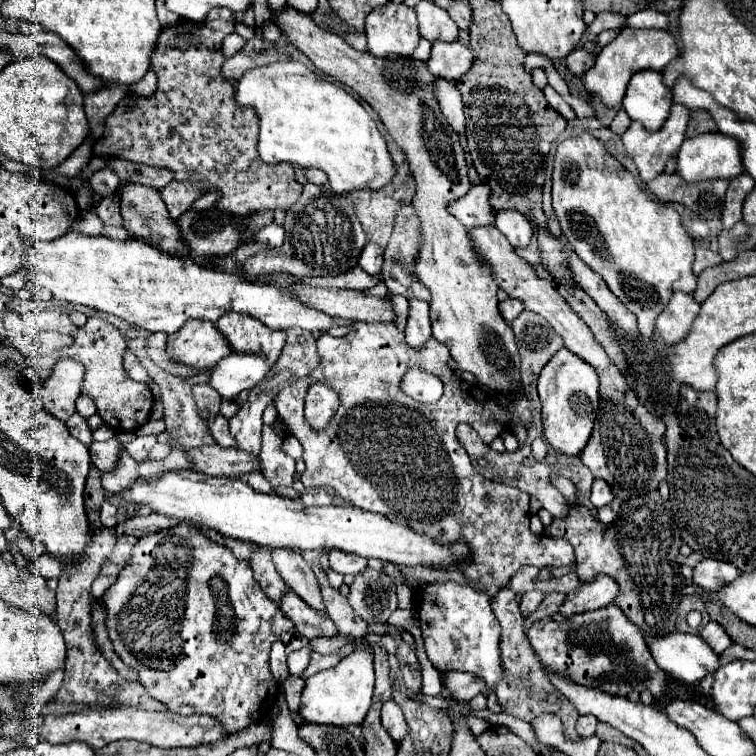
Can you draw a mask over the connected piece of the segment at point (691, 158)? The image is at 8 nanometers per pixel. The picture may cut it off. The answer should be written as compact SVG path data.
M701 133L695 137L687 137L677 153L677 173L687 183L701 183L711 179L733 179L743 173L743 165L739 163L739 147L735 147L733 139L727 139L721 133Z

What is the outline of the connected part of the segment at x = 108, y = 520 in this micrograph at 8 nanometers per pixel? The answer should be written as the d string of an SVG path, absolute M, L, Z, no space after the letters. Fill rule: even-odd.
M109 501L103 503L103 509L101 509L101 523L105 527L115 527L117 525L117 507L111 505Z

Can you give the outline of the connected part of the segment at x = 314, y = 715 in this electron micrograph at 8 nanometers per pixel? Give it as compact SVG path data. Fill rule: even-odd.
M355 641L355 651L341 659L333 669L321 671L305 681L305 689L301 693L299 715L303 723L317 725L337 725L347 729L349 725L363 723L371 697L373 697L373 655L363 645L363 641Z

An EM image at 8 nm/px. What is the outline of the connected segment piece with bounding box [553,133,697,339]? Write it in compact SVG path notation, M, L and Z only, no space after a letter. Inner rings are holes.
M589 133L567 139L557 147L553 169L553 209L559 217L565 239L571 243L571 249L605 279L611 293L615 293L615 297L637 317L639 331L645 339L651 339L655 321L675 291L695 291L697 279L691 269L695 261L695 239L681 225L679 213L647 195L637 181L607 153L603 143Z

